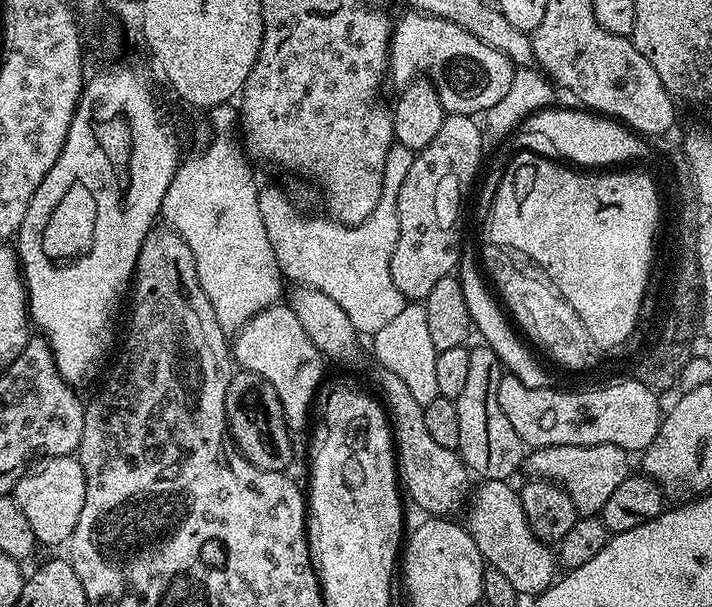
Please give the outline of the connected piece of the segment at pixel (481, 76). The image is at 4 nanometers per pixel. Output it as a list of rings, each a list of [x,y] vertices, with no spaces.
[[[408,15],[412,16],[406,17],[404,24],[395,25],[389,48],[388,76],[396,86],[408,84],[419,74],[427,76],[438,90],[445,113],[473,118],[485,114],[505,97],[517,70],[506,54],[440,16]]]

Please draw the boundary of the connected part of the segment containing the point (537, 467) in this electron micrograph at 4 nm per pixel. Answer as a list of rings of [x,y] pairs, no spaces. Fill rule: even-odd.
[[[599,444],[598,446],[550,446],[549,448],[537,448],[529,451],[526,456],[526,468],[532,471],[533,477],[541,480],[551,480],[553,484],[560,485],[561,490],[570,494],[577,513],[584,516],[596,516],[603,513],[606,502],[610,502],[610,494],[622,486],[624,479],[630,475],[628,468],[630,454],[618,446]]]

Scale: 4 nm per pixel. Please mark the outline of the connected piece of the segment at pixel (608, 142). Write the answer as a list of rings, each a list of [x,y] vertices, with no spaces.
[[[555,106],[535,112],[520,124],[517,138],[521,149],[550,158],[557,156],[582,168],[620,166],[630,159],[644,160],[650,154],[649,143],[627,125],[580,108]]]

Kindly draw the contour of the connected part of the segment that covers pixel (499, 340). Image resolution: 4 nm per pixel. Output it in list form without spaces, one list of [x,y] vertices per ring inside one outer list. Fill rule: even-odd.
[[[468,242],[461,245],[456,275],[459,278],[459,285],[462,286],[462,294],[465,295],[466,308],[471,316],[473,329],[476,334],[479,333],[482,336],[481,341],[485,347],[492,349],[494,354],[498,355],[501,367],[509,375],[516,376],[524,386],[530,389],[553,387],[556,380],[553,380],[551,374],[536,360],[537,355],[533,349],[519,336],[495,293],[490,292],[491,287],[481,270],[477,249]]]

